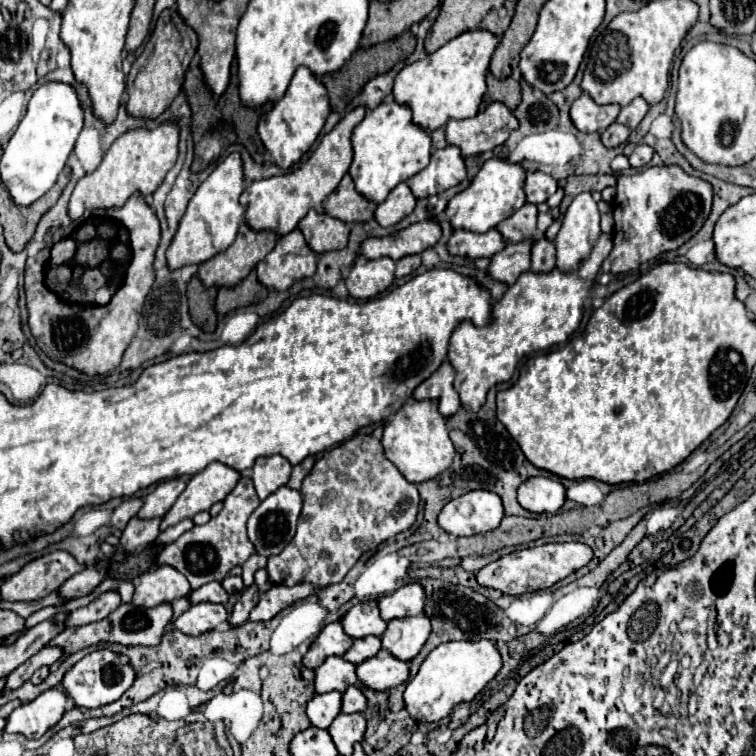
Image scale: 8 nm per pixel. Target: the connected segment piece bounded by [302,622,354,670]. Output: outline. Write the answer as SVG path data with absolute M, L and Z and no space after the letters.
M332 622L326 624L322 628L322 632L318 634L318 638L312 642L312 646L308 648L308 652L302 658L302 664L310 670L318 668L328 656L342 656L350 646L352 646L352 638L344 634L342 624L340 622Z

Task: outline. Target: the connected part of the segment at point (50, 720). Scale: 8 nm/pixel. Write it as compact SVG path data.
M50 688L28 704L18 706L8 718L4 732L16 732L26 738L40 738L64 714L66 694L62 688Z

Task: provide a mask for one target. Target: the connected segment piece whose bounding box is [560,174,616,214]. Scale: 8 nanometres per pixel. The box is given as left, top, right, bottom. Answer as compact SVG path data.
M608 174L608 176L570 176L566 180L564 186L564 200L560 204L560 214L566 212L568 204L572 202L572 198L580 192L592 192L598 190L602 192L606 186L614 186L616 184L616 174Z

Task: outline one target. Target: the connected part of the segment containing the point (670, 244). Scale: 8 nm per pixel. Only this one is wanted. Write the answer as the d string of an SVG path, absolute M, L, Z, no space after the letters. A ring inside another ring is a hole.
M678 166L644 168L632 176L620 174L616 188L618 192L612 200L614 248L602 264L602 270L610 274L634 270L662 252L680 248L702 228L712 208L712 186L688 176Z

